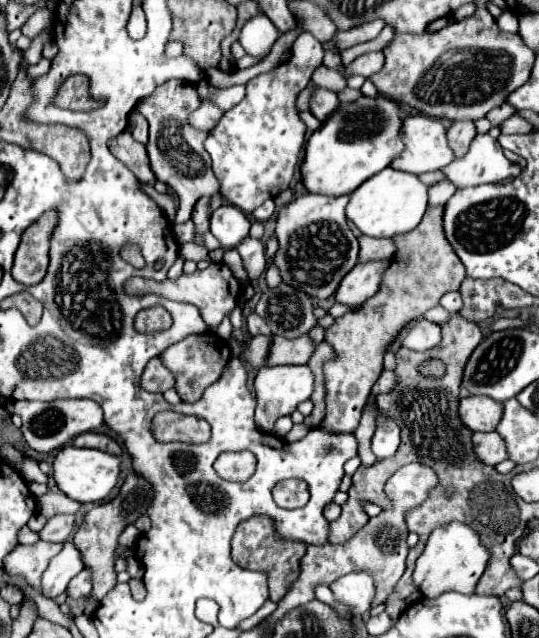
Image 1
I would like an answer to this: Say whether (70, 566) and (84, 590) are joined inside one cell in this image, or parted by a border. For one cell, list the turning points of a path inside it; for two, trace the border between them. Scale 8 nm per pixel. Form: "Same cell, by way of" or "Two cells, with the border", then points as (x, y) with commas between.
Two cells, with the border (67, 591), (67, 587), (70, 583), (70, 580), (72, 580), (74, 576), (77, 576), (82, 570), (84, 570), (85, 567)

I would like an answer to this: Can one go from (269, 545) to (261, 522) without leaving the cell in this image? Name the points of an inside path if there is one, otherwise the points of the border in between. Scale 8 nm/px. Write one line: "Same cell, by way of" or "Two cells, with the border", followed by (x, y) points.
Same cell, by way of (270, 532)

